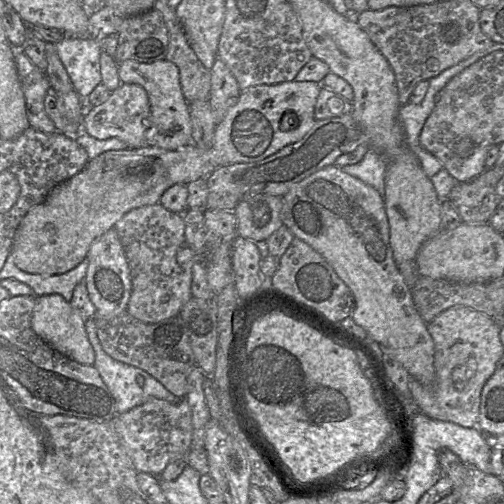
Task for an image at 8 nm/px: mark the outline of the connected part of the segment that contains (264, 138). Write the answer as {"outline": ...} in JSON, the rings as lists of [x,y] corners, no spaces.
{"outline":[[[293,80],[290,82],[283,82],[283,83],[272,84],[272,85],[267,85],[267,84],[256,85],[256,86],[249,87],[244,91],[241,91],[237,103],[227,111],[223,120],[216,125],[213,144],[209,149],[202,149],[194,145],[192,142],[190,142],[186,146],[179,148],[178,150],[175,150],[175,151],[164,150],[159,147],[145,145],[137,149],[124,149],[124,150],[107,151],[107,152],[101,153],[97,157],[89,160],[81,172],[79,172],[69,180],[55,186],[42,203],[30,209],[28,213],[23,217],[14,234],[13,243],[10,251],[10,255],[12,256],[15,265],[20,270],[30,274],[39,274],[39,275],[64,274],[72,270],[73,268],[75,268],[77,265],[79,265],[87,257],[89,249],[93,244],[93,242],[96,239],[98,239],[102,234],[104,234],[106,231],[108,231],[111,228],[114,228],[114,225],[127,212],[129,212],[134,208],[139,208],[139,207],[154,205],[156,203],[159,203],[162,194],[171,186],[175,184],[187,185],[190,182],[193,182],[195,180],[206,178],[220,167],[238,164],[238,163],[252,163],[252,162],[263,160],[275,154],[285,146],[298,142],[307,134],[307,132],[312,128],[312,126],[314,125],[314,122],[316,121],[314,117],[314,110],[315,110],[315,104],[316,104],[317,97],[319,95],[321,87],[322,87],[321,84],[318,84],[312,81],[296,82]]]}

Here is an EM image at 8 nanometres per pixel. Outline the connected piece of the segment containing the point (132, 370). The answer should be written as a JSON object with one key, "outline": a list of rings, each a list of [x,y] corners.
{"outline":[[[93,318],[85,320],[85,331],[95,355],[93,366],[97,369],[101,379],[114,398],[116,415],[125,413],[147,402],[151,398],[163,399],[171,403],[177,403],[181,400],[181,398],[169,392],[160,382],[144,370],[110,357],[101,347],[97,336],[97,327]]]}

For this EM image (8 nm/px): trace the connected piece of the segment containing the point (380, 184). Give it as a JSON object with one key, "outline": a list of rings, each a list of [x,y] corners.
{"outline":[[[369,148],[360,162],[340,168],[373,187],[384,199],[387,159],[380,152]]]}

